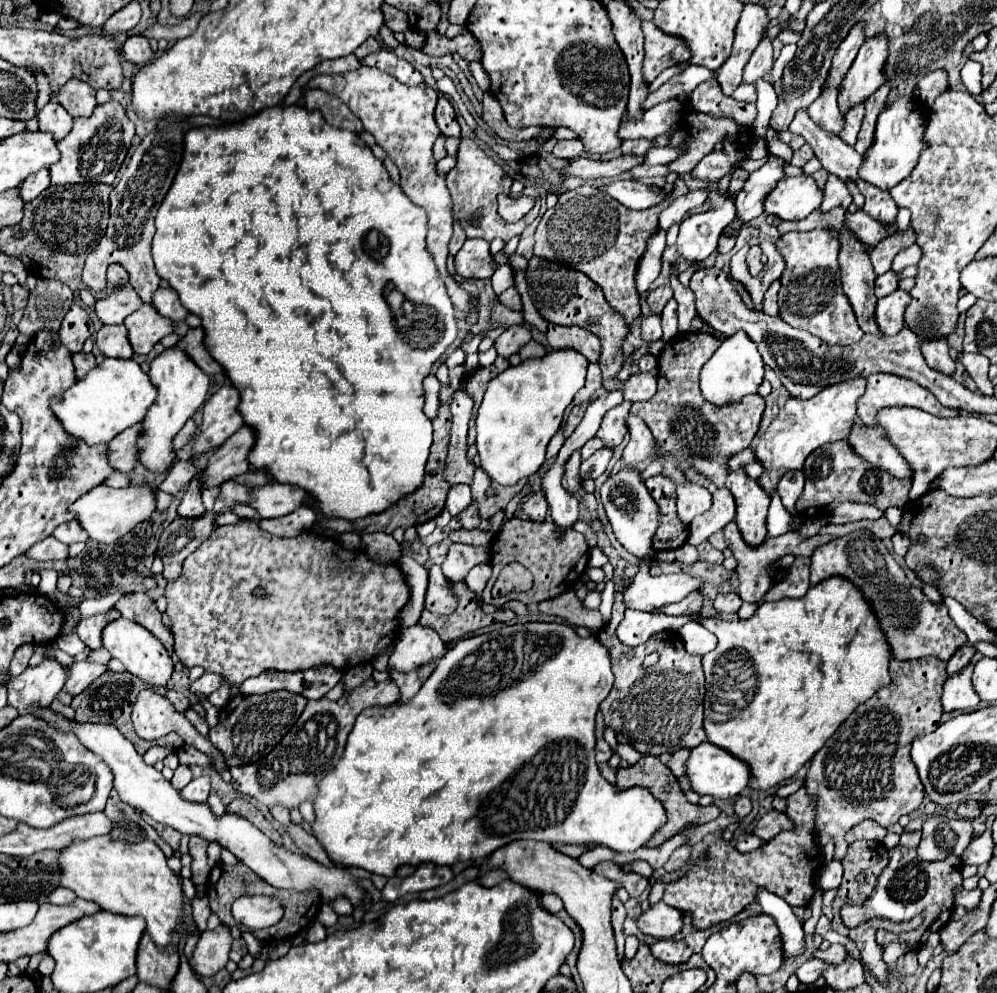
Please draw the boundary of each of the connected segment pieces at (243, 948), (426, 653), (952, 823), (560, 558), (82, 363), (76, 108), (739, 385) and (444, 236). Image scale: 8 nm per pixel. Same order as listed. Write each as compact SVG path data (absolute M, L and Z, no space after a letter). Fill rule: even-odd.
M242 938L235 939L229 953L229 959L238 963L247 953L248 949L244 940Z
M414 624L410 628L400 630L396 648L390 656L390 666L398 672L410 672L434 660L436 656L444 656L444 652L446 644L430 626Z
M930 816L922 826L922 840L918 846L920 860L944 860L946 856L962 856L974 838L972 822L948 816Z
M512 518L506 522L504 530L496 536L492 550L494 550L492 560L490 560L492 578L488 580L488 584L484 588L484 596L492 596L490 590L498 578L500 570L506 564L520 562L534 574L534 586L530 588L530 592L524 592L524 596L520 596L520 602L538 604L542 600L550 600L550 598L574 588L574 584L582 578L582 574L586 570L590 548L586 544L586 538L576 530L568 530L564 534L564 538L556 538L554 522L532 522L532 520Z
M78 352L72 356L74 360L74 368L76 368L76 378L84 378L94 366L96 366L96 358L94 354L86 354L86 352Z
M70 80L62 92L56 96L56 100L66 108L70 116L90 116L94 108L98 106L96 102L96 92L84 84L82 80Z
M740 330L728 340L724 340L720 348L714 352L714 356L704 364L700 372L700 388L708 402L722 406L726 402L740 400L746 394L754 394L756 388L762 384L762 378L764 378L762 356L756 350L756 344L750 340L750 336L746 336L746 332Z
M358 68L346 74L314 76L306 88L320 88L338 96L364 124L364 130L370 132L376 142L388 152L394 164L400 168L400 186L404 194L418 206L422 206L428 214L428 250L434 256L438 266L438 274L448 288L448 296L456 310L468 314L470 310L470 294L456 284L454 278L448 276L446 270L446 248L452 236L452 200L446 188L446 176L436 172L436 160L432 156L432 144L440 136L440 130L434 122L434 108L438 94L430 90L426 84L422 86L404 86L390 74L378 68Z

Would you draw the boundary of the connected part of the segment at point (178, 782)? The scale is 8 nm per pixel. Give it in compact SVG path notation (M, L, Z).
M180 764L180 766L176 768L176 772L174 772L174 778L172 778L170 782L172 782L172 786L174 786L174 788L182 790L190 780L192 780L192 772L190 772L190 768Z

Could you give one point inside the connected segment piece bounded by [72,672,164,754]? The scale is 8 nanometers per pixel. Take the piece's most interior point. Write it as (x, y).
(104, 700)

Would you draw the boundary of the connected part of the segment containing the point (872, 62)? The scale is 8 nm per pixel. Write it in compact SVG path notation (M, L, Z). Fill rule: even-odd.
M876 36L862 44L838 94L838 106L842 116L846 116L846 112L852 106L864 102L884 84L886 56L888 56L886 36Z

